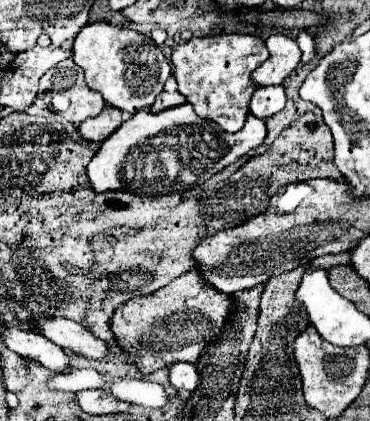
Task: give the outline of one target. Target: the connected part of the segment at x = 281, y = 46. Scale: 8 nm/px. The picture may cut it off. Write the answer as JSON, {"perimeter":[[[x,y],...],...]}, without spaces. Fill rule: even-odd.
{"perimeter":[[[284,33],[270,35],[266,39],[266,47],[270,57],[252,73],[252,79],[266,87],[266,85],[282,85],[282,81],[298,67],[300,63],[300,47],[296,41]]]}

